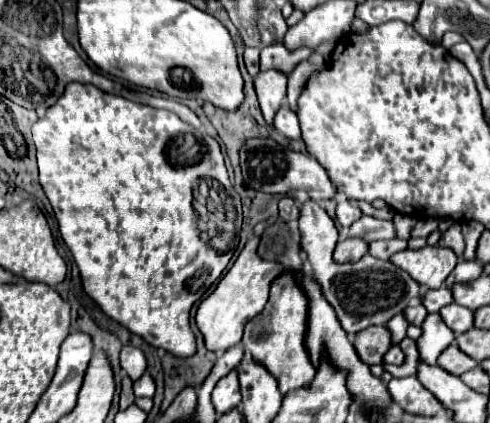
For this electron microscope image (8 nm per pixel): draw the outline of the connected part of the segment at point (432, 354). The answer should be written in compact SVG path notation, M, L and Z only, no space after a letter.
M430 313L422 325L422 331L424 331L422 337L416 341L418 351L420 351L420 359L424 359L426 363L436 363L438 355L448 345L454 343L456 335L452 329L448 329L448 325L440 317L440 313Z

